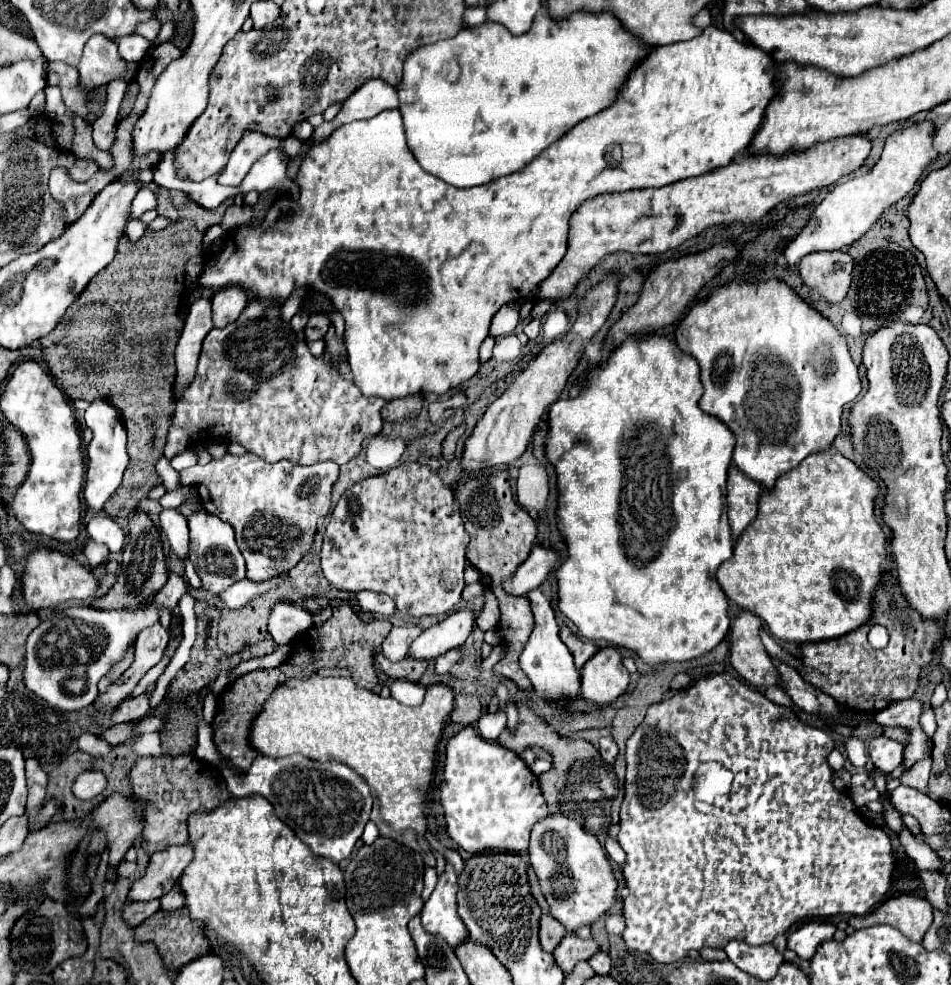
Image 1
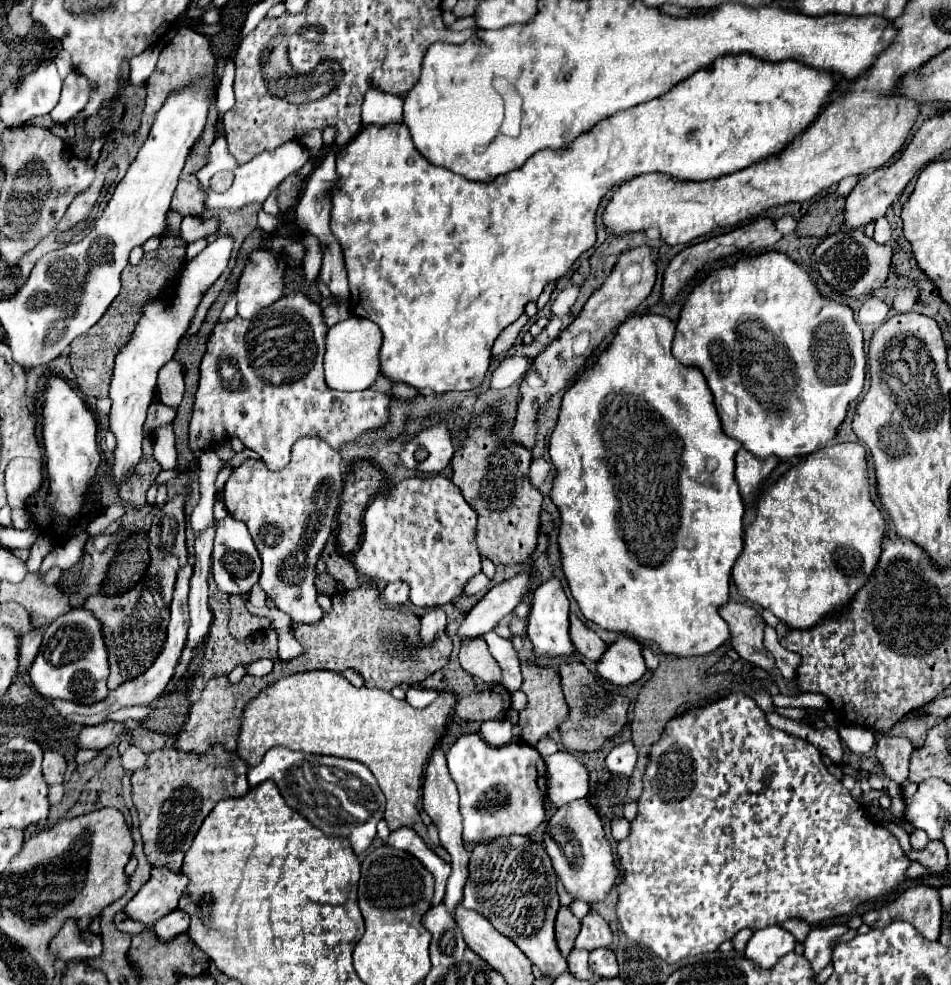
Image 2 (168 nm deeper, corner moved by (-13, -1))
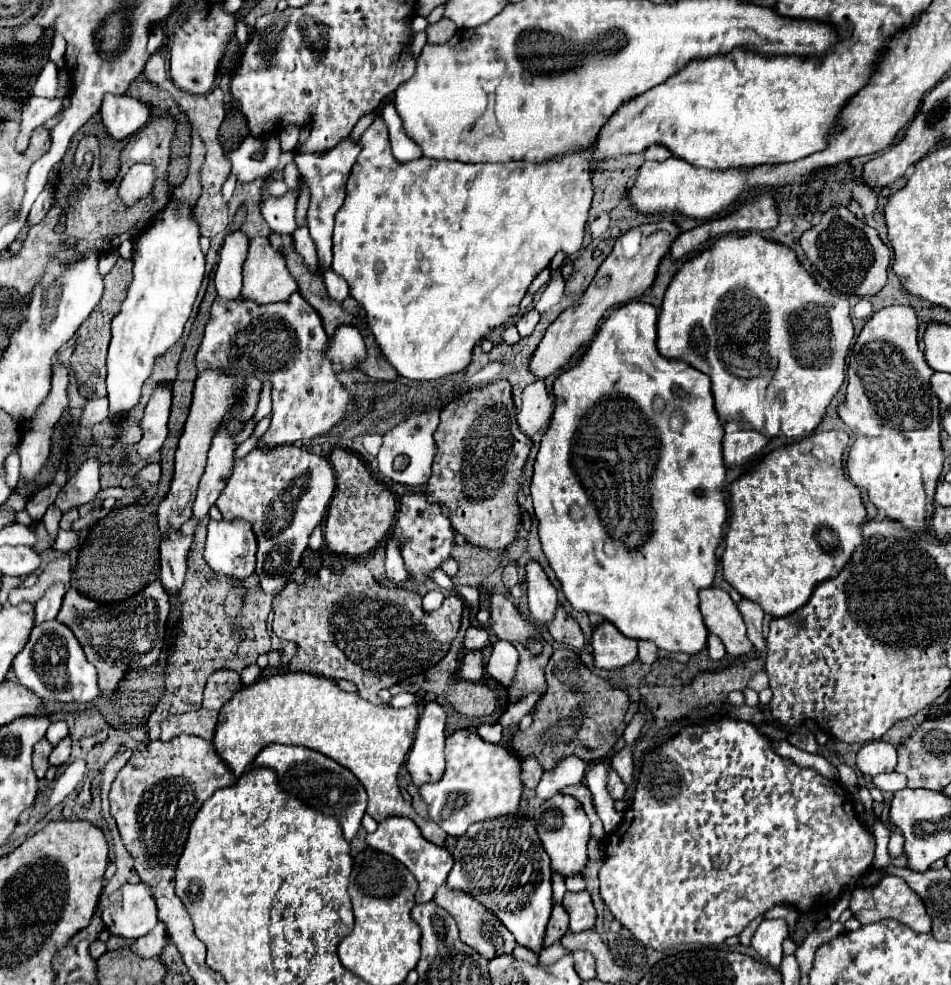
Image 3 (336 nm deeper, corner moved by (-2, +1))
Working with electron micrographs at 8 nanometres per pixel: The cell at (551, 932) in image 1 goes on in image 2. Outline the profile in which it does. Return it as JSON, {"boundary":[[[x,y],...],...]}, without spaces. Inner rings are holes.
{"boundary":[[[560,908],[556,918],[556,942],[562,956],[570,954],[578,932],[580,932],[580,920],[570,912],[570,908]]]}

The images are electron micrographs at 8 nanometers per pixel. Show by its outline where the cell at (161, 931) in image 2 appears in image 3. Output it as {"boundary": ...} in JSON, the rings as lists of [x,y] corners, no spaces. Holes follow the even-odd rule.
{"boundary":[[[159,920],[157,926],[155,926],[149,934],[145,934],[145,936],[133,940],[131,950],[133,950],[135,954],[143,956],[143,958],[149,958],[149,956],[153,958],[153,956],[159,956],[159,954],[161,954],[161,950],[165,948],[167,940],[169,940],[167,926],[165,926],[165,922]]]}

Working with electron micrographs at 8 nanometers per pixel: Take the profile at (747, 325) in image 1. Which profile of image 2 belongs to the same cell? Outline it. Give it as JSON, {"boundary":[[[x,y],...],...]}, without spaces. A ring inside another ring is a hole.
{"boundary":[[[764,252],[758,256],[748,256],[738,260],[736,264],[730,266],[722,266],[714,272],[710,272],[702,282],[698,282],[692,292],[688,294],[682,310],[680,310],[680,318],[676,324],[676,336],[674,336],[674,344],[672,344],[672,354],[678,362],[686,364],[686,366],[696,366],[702,370],[702,374],[708,380],[708,386],[714,394],[714,402],[722,420],[722,428],[730,438],[736,438],[744,444],[746,450],[754,452],[758,458],[766,458],[766,456],[776,456],[780,460],[792,460],[798,456],[806,456],[812,454],[824,446],[828,446],[830,442],[834,442],[836,438],[836,430],[842,424],[848,404],[858,398],[858,394],[862,392],[864,386],[864,374],[866,374],[866,356],[862,350],[862,330],[860,326],[854,322],[854,312],[850,306],[834,302],[824,298],[814,280],[810,278],[810,274],[796,264],[790,256],[782,254],[782,252]]]}

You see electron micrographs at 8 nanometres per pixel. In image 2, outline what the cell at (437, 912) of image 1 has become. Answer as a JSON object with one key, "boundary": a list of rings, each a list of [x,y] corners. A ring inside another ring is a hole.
{"boundary":[[[442,748],[432,750],[432,756],[428,758],[426,768],[424,768],[422,808],[428,812],[432,822],[438,826],[440,842],[452,856],[452,874],[450,874],[450,880],[448,880],[444,906],[448,908],[450,914],[454,914],[454,908],[462,902],[462,890],[464,890],[464,882],[466,882],[466,876],[468,876],[468,858],[470,858],[470,854],[466,852],[464,842],[462,842],[462,816],[458,812],[458,790],[456,790],[456,784],[454,784],[450,772],[448,772],[446,754],[442,752]]]}

